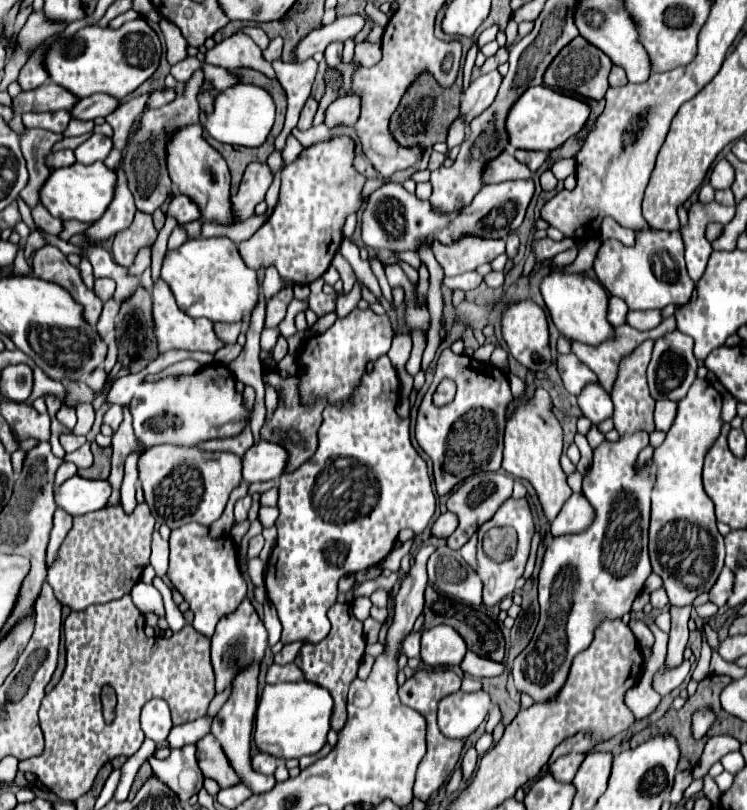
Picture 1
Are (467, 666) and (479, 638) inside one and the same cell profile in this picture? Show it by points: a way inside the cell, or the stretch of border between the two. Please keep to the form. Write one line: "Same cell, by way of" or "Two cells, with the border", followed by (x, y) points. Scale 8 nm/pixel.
Two cells, with the border (467, 651), (475, 652), (475, 655), (490, 660), (495, 660), (496, 662), (499, 662), (501, 664)

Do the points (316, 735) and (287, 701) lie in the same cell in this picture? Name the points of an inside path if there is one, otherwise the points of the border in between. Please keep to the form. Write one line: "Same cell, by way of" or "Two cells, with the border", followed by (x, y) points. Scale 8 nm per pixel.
Same cell, by way of (319, 733)

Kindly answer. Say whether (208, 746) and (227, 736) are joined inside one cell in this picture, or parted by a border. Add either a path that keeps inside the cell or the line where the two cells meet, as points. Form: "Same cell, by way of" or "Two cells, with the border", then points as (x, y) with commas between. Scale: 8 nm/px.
Two cells, with the border (210, 734), (214, 735), (221, 744), (226, 758), (230, 761), (230, 766), (238, 773), (241, 783)

